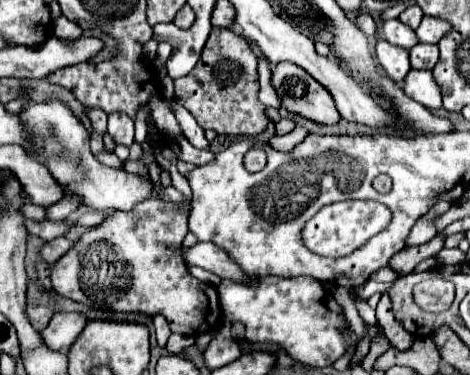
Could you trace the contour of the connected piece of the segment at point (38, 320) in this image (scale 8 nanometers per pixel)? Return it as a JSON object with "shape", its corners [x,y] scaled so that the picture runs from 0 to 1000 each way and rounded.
{"shape":[[[85,811],[85,816],[77,816],[77,821],[60,821],[60,843],[64,843],[68,864],[72,864],[81,880],[89,880],[89,875],[102,869],[102,859],[106,859],[106,848],[111,848],[111,832],[102,827],[98,811]]]}

